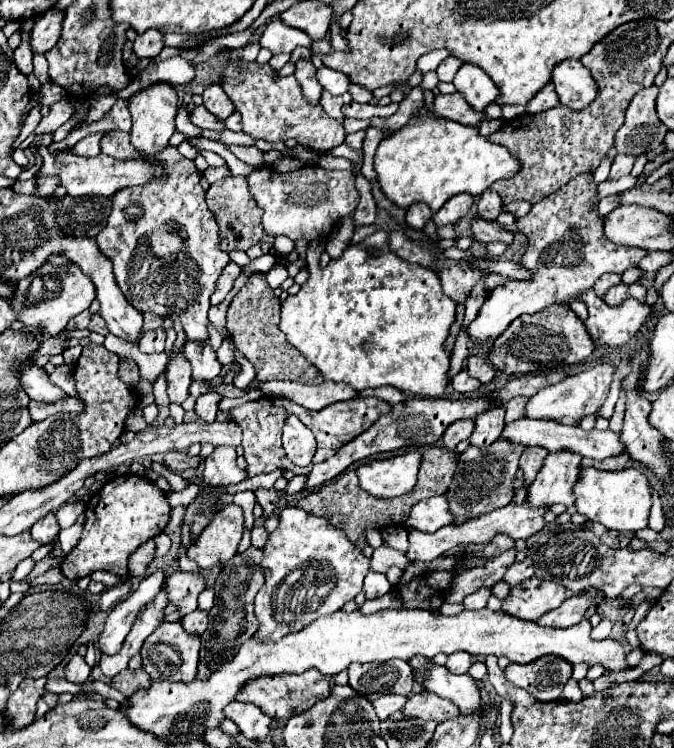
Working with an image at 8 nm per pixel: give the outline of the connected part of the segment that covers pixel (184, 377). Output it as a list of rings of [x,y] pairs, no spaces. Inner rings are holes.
[[[173,349],[173,355],[167,363],[167,395],[171,403],[181,405],[189,397],[189,385],[191,385],[191,365],[183,359],[181,351]]]

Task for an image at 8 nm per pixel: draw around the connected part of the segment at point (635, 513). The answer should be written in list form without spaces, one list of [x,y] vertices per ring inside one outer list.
[[[581,467],[579,479],[573,487],[577,513],[585,515],[589,521],[597,521],[607,529],[617,531],[639,531],[647,527],[647,517],[651,509],[649,481],[639,469],[621,471],[599,471],[595,467]]]

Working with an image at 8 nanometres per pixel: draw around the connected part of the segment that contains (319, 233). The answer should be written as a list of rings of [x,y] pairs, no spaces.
[[[307,165],[291,173],[279,173],[271,167],[257,167],[249,177],[249,191],[263,209],[263,229],[267,235],[285,235],[293,241],[327,239],[345,215],[351,215],[359,203],[355,175],[351,171],[327,171]]]

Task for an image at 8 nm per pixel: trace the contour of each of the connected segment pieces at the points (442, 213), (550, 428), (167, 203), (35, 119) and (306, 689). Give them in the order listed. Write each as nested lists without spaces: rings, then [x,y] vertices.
[[[469,193],[455,195],[437,213],[433,213],[433,221],[437,227],[457,223],[471,209],[471,205],[473,205],[473,197]]]
[[[527,417],[505,425],[501,437],[509,439],[513,443],[523,443],[525,447],[537,445],[537,447],[545,447],[551,453],[555,453],[555,451],[571,451],[571,453],[577,453],[581,457],[591,457],[591,459],[607,459],[607,457],[613,457],[613,455],[619,455],[619,453],[625,451],[621,441],[619,441],[619,435],[609,431],[609,429],[607,431],[597,431],[597,429],[585,431],[579,425],[567,427],[563,423],[539,421],[539,419],[527,419]]]
[[[125,131],[103,133],[101,153],[115,159],[159,159],[159,163],[171,167],[167,179],[155,179],[155,183],[145,183],[143,187],[127,187],[127,191],[111,195],[111,215],[95,239],[101,253],[111,259],[115,279],[133,307],[143,313],[151,311],[159,317],[177,319],[189,341],[207,345],[209,299],[229,263],[229,255],[219,251],[219,227],[205,205],[201,171],[171,145],[159,155],[139,155]]]
[[[37,101],[37,105],[29,111],[29,115],[27,115],[27,119],[25,119],[25,125],[23,125],[23,129],[21,129],[21,133],[19,133],[19,139],[15,141],[13,149],[15,149],[17,145],[21,145],[21,143],[35,131],[35,127],[39,125],[39,121],[41,121],[41,107],[43,107],[43,103]]]
[[[305,671],[301,675],[273,675],[273,677],[263,677],[263,679],[253,679],[249,681],[243,691],[235,697],[237,701],[245,703],[255,703],[261,707],[263,713],[267,713],[273,719],[289,719],[293,715],[299,715],[313,707],[317,701],[325,699],[331,691],[329,675],[323,675],[321,671]]]

